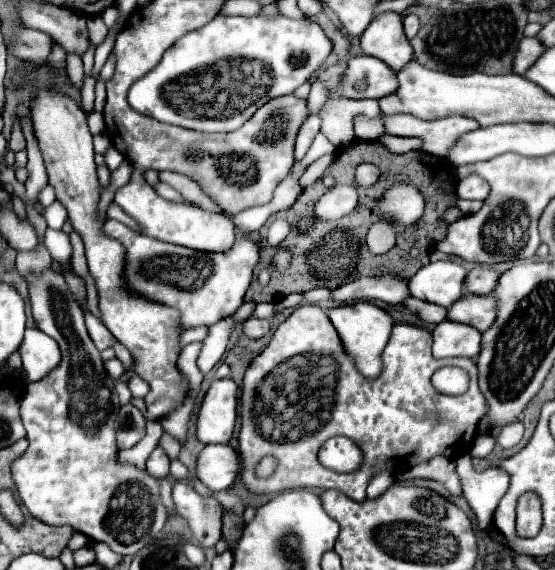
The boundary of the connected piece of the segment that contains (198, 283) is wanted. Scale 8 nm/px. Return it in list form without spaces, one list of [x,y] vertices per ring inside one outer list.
[[[107,220],[105,232],[117,240],[129,240],[129,244],[123,244],[126,250],[124,278],[127,286],[155,302],[179,308],[183,330],[201,324],[211,326],[231,316],[243,304],[253,266],[259,260],[259,244],[245,236],[237,236],[229,252],[209,254],[141,236],[117,220]]]

